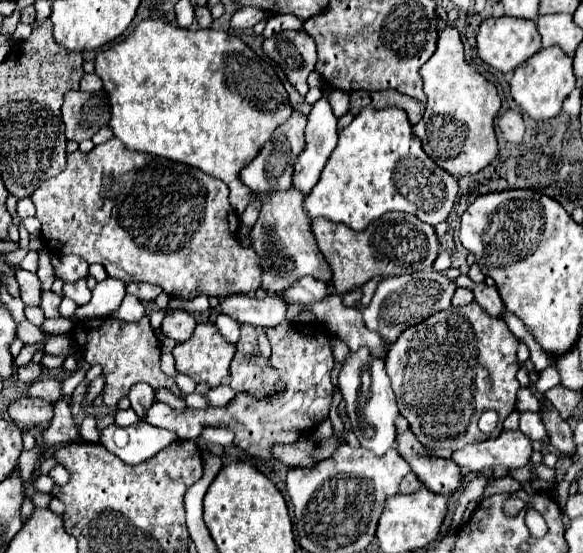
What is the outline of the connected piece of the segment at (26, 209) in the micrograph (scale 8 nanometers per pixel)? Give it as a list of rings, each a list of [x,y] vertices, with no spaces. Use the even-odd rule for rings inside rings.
[[[29,197],[19,199],[19,201],[17,201],[17,213],[19,213],[21,219],[25,219],[25,217],[29,217],[29,215],[35,215],[35,203],[33,203]]]

